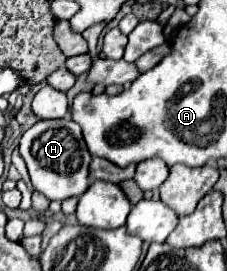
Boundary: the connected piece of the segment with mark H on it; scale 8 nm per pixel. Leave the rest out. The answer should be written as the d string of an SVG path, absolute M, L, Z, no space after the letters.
M70 117L36 121L20 139L20 155L26 161L32 187L50 201L64 201L68 197L82 195L88 189L90 153L86 149L80 125Z

